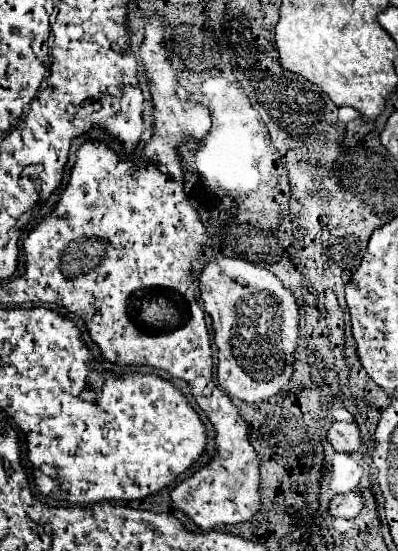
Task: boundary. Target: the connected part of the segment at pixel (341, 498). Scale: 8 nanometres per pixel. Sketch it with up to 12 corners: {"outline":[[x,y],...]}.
{"outline":[[355,491],[335,495],[329,501],[333,519],[353,519],[363,507]]}

